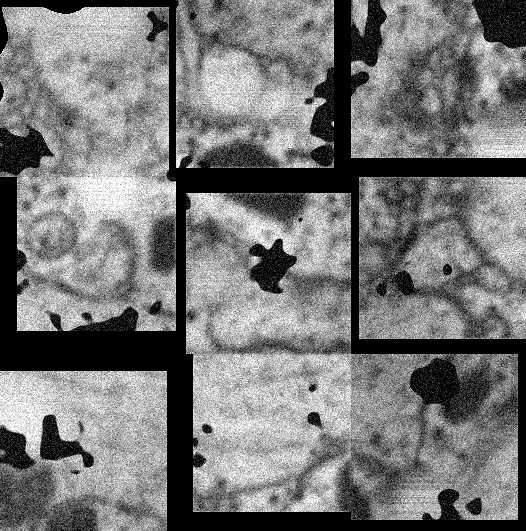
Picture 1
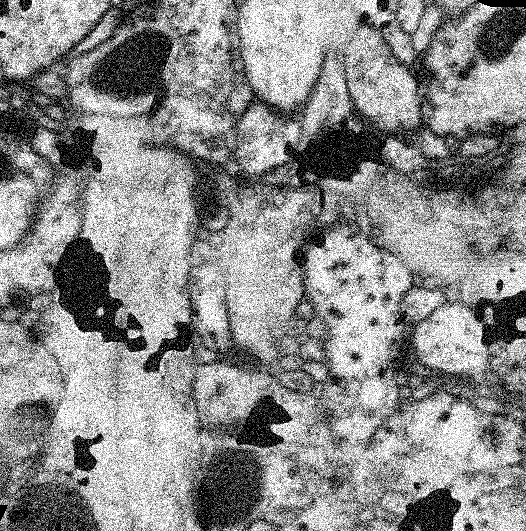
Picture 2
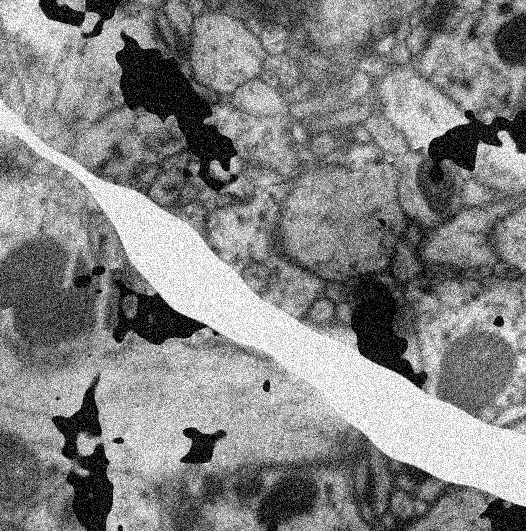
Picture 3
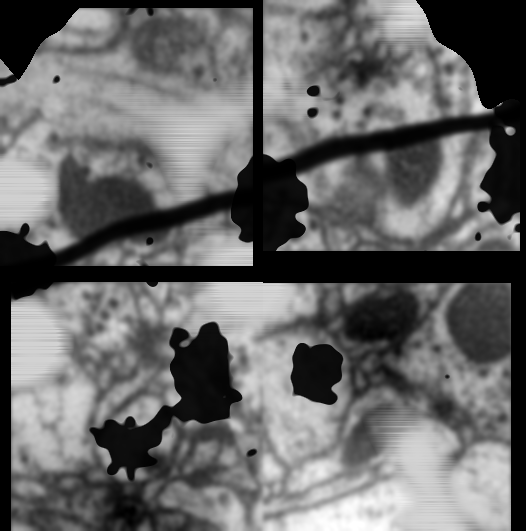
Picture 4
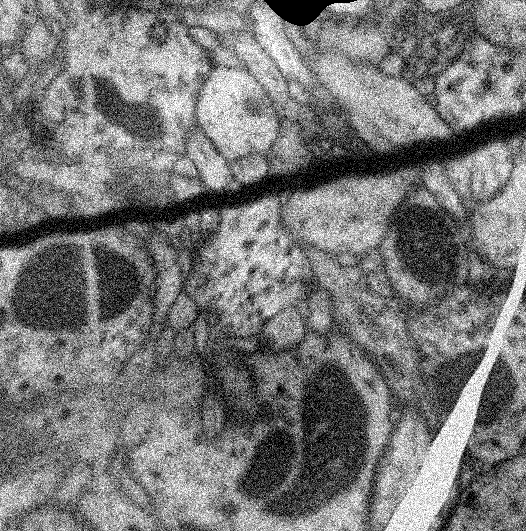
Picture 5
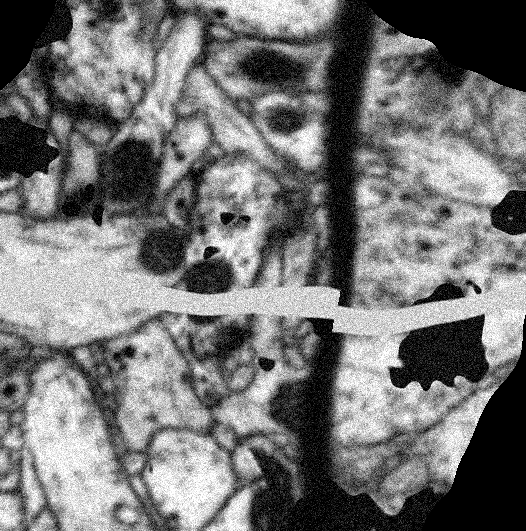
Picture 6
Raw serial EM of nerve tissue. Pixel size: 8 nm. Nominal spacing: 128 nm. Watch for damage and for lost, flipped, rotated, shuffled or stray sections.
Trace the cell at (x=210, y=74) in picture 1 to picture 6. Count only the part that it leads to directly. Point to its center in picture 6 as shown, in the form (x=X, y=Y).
(x=187, y=475)

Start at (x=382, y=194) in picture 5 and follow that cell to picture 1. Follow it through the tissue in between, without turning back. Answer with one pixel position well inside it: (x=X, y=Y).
(x=313, y=317)

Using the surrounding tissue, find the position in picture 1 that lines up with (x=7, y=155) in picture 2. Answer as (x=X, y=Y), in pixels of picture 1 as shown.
(x=367, y=511)

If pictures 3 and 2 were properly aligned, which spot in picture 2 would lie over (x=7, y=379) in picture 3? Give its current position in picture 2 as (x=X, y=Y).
(x=151, y=523)

